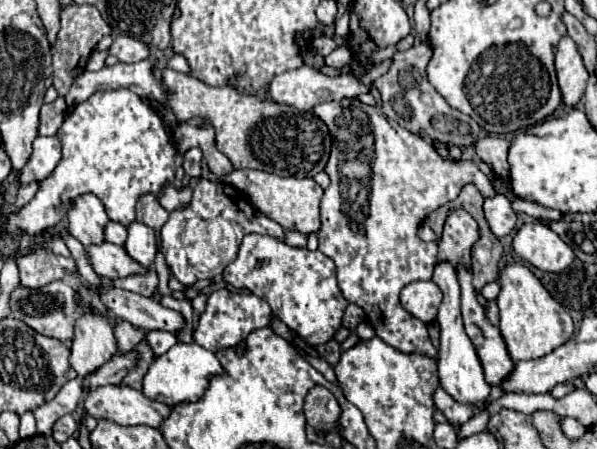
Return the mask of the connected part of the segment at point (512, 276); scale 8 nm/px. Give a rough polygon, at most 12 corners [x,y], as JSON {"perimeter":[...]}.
{"perimeter":[[526,266],[500,270],[500,332],[514,362],[572,336],[570,314]]}

